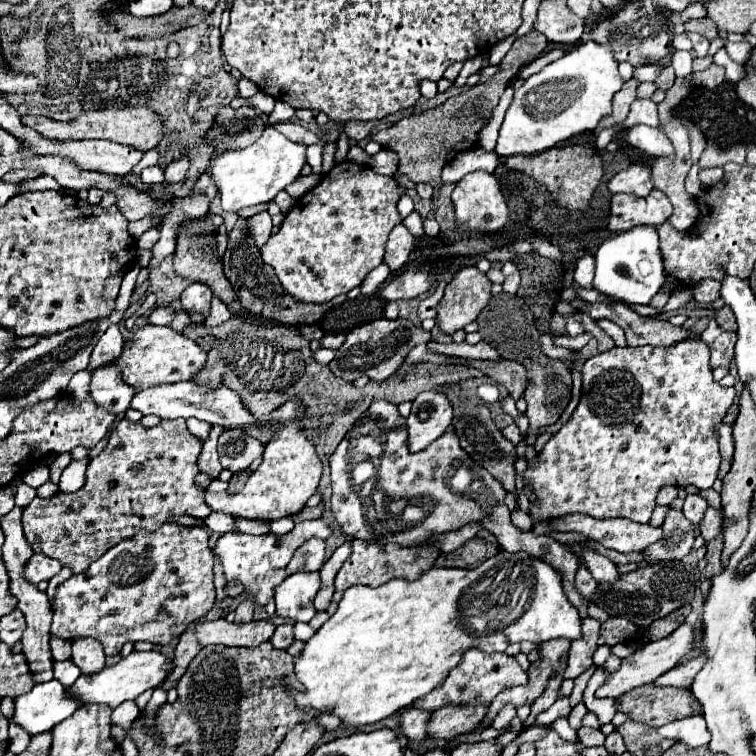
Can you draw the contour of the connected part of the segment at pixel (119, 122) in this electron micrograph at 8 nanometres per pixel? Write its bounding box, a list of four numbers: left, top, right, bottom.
[22,106,164,152]

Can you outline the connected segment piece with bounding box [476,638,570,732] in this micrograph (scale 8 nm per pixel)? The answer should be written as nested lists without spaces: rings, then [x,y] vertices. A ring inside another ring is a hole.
[[[558,638],[558,640],[550,640],[550,642],[542,642],[538,646],[538,652],[540,652],[540,658],[536,662],[530,664],[530,670],[528,670],[528,684],[526,686],[516,686],[516,688],[508,688],[504,690],[500,696],[496,696],[490,704],[490,712],[486,714],[486,722],[482,722],[476,732],[480,732],[484,726],[490,726],[494,716],[498,714],[498,710],[512,702],[514,706],[520,706],[520,704],[530,704],[534,702],[548,686],[548,680],[560,670],[560,660],[564,656],[568,656],[568,650],[570,650],[570,640],[566,638]]]

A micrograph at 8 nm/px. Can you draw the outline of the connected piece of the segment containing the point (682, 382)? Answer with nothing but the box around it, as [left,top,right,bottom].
[524,336,736,524]

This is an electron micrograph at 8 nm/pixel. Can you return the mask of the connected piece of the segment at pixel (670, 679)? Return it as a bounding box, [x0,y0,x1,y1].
[656,656,704,688]

